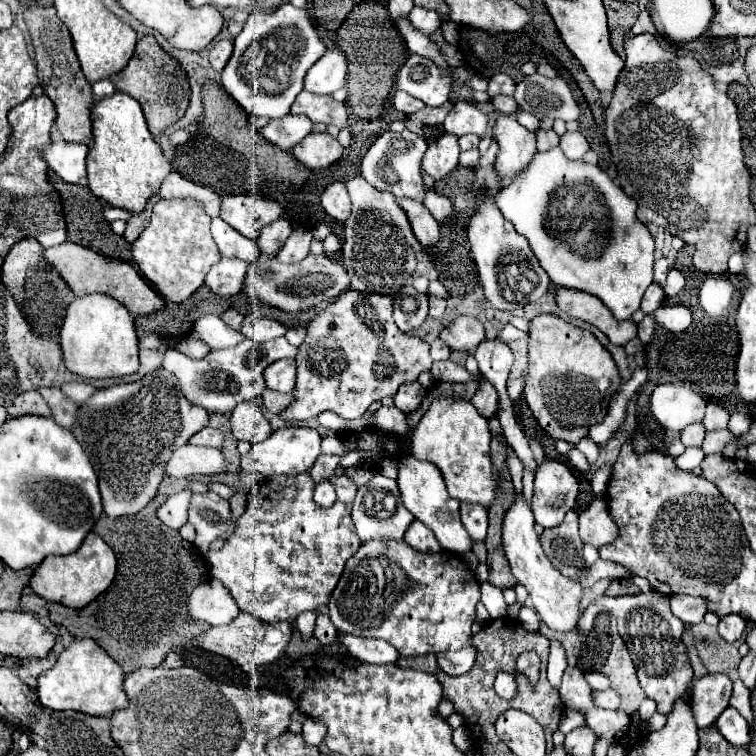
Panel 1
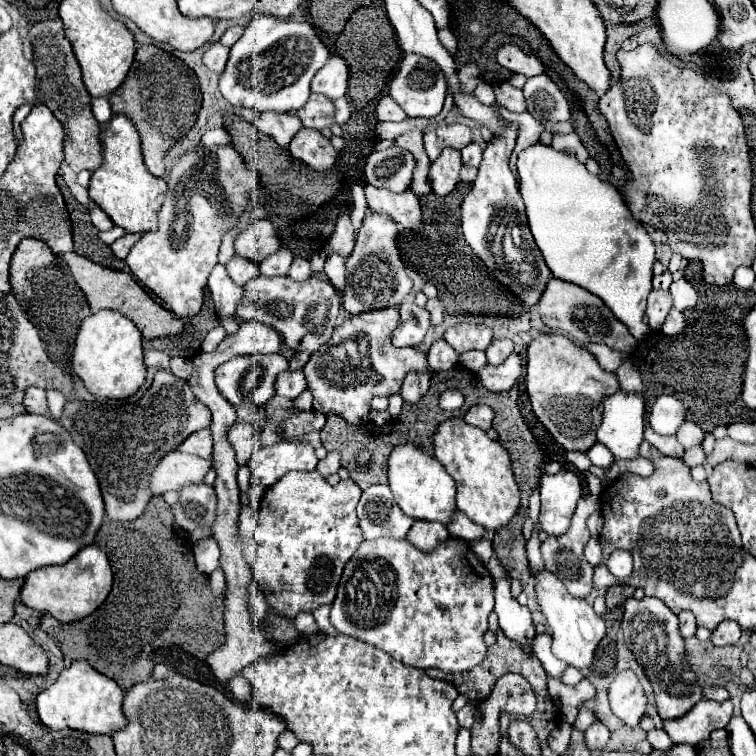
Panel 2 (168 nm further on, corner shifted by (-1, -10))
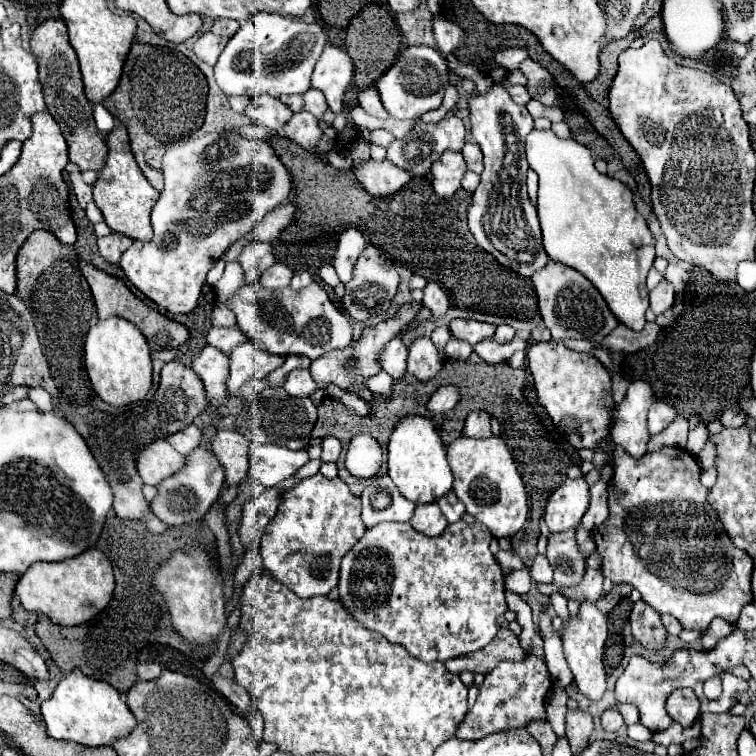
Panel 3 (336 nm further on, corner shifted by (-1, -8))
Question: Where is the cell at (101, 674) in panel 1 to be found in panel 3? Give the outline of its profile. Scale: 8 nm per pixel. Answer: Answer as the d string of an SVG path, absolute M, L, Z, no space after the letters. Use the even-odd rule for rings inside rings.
M72 670L70 674L66 674L56 686L52 698L42 702L42 718L52 738L78 742L90 748L110 746L118 738L128 736L136 726L136 718L120 698L118 690L106 682L92 680L80 674L80 670Z

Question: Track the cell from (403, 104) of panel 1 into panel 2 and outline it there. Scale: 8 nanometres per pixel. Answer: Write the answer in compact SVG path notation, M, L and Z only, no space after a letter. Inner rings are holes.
M384 96L378 106L376 106L376 118L378 120L390 120L390 122L402 122L406 116L406 112L390 98L390 96Z

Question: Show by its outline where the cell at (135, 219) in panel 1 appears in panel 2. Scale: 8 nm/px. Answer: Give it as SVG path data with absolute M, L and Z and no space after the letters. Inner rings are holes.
M124 234L120 240L116 240L116 242L110 246L112 252L114 252L114 256L116 256L116 258L126 258L128 252L130 252L130 248L140 240L140 236L142 236L142 234Z

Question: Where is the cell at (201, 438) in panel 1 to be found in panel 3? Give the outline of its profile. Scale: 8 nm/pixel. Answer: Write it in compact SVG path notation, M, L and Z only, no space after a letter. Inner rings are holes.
M190 424L188 428L176 432L176 434L170 434L166 440L180 452L180 454L190 454L198 444L200 444L200 428L196 424Z

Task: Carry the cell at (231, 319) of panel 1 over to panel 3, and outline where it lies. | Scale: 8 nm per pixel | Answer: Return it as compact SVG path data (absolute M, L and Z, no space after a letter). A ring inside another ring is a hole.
M218 304L212 312L212 324L232 328L232 326L236 326L236 316L232 314L232 310L226 304Z

